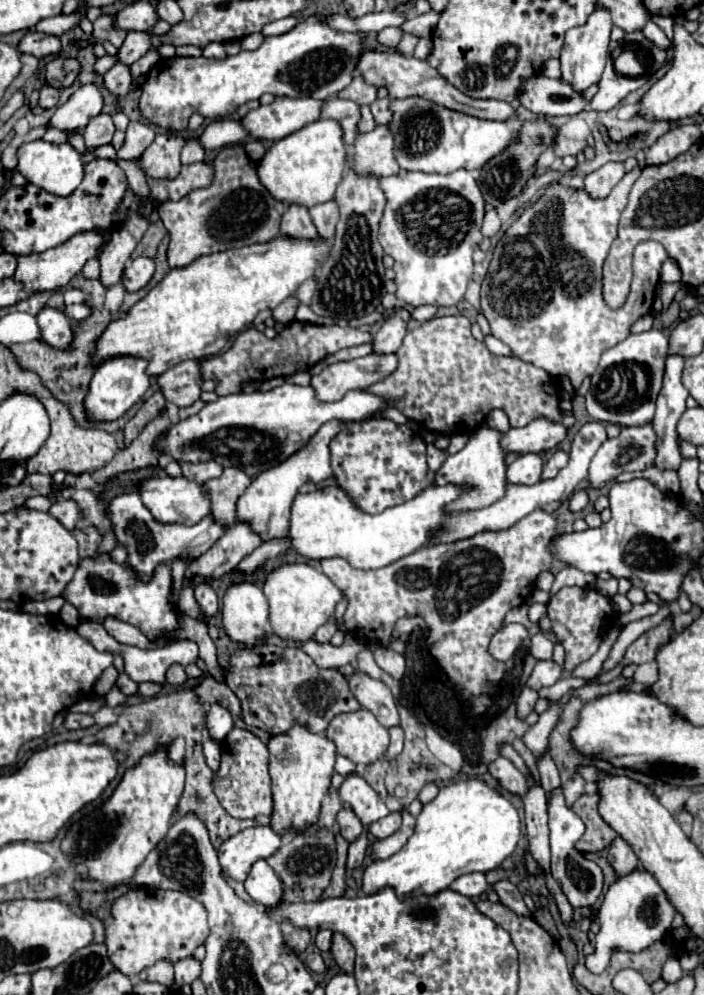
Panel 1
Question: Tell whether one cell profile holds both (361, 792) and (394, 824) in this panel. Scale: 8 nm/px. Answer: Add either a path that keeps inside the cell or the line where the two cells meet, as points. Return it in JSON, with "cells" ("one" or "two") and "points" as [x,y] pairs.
{"cells":"two","points":[[367,827],[370,824],[376,822],[376,820],[380,820],[380,818],[385,818],[386,816],[389,816],[391,814],[392,809]]}

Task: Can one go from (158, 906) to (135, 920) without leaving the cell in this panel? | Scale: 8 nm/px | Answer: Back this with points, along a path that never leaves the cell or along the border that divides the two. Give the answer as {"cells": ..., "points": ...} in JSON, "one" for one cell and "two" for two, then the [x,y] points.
{"cells":"one","points":[[147,905],[140,917]]}

